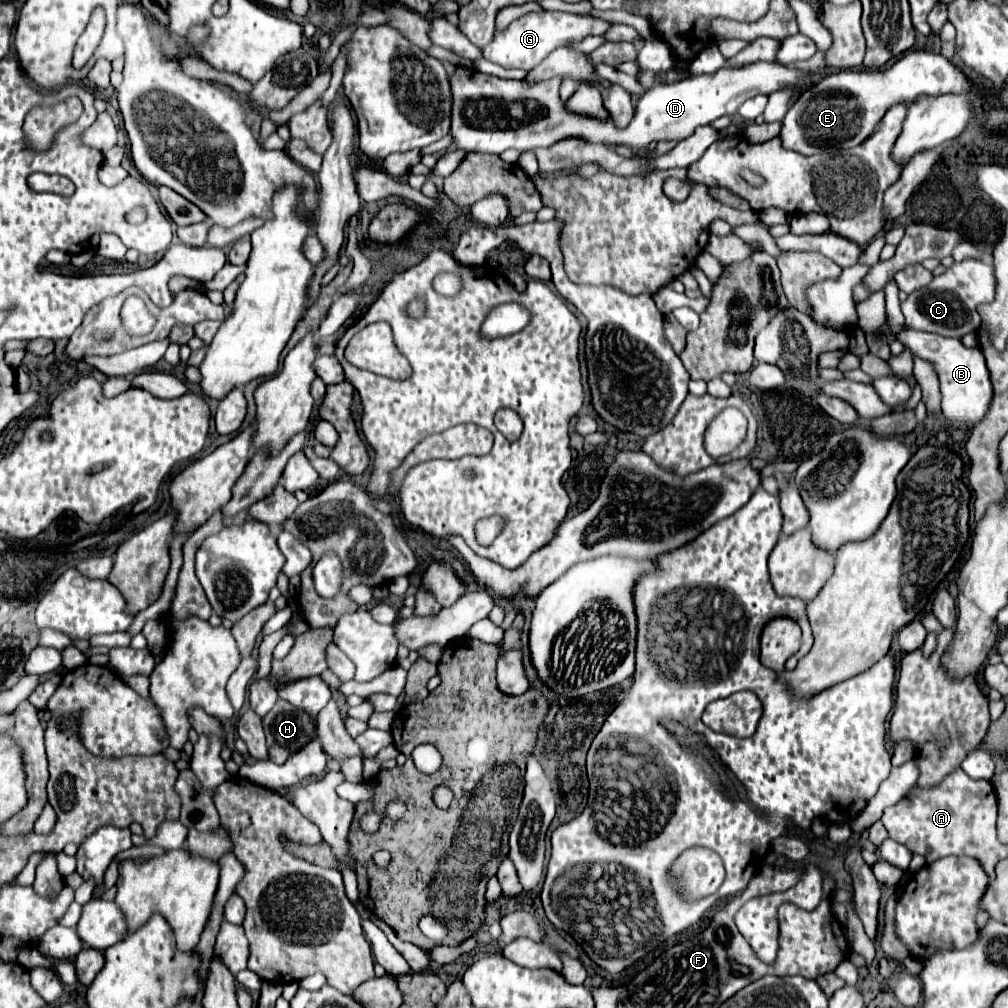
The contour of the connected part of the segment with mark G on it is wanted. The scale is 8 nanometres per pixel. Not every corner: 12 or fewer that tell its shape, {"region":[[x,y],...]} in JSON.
{"region":[[528,12],[496,30],[482,56],[532,70],[554,48],[606,32],[598,18]]}

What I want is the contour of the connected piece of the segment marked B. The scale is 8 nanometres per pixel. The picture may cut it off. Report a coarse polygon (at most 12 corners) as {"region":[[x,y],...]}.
{"region":[[932,332],[904,344],[940,378],[942,414],[972,428],[994,390],[980,348]]}

